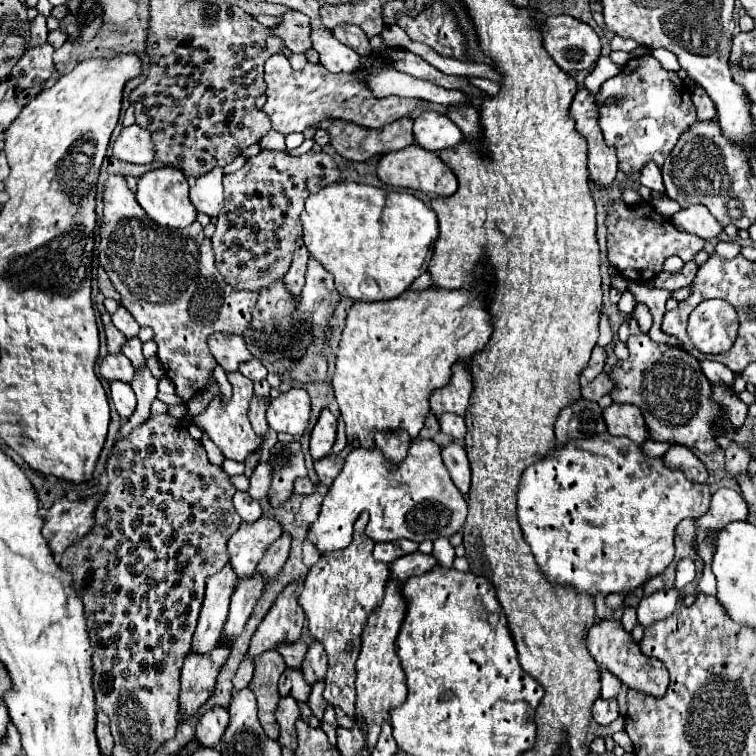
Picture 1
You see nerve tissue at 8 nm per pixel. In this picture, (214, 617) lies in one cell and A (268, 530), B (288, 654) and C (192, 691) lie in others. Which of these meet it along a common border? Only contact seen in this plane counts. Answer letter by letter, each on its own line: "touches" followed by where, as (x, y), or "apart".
A: touches (233, 569)
B: apart
C: touches (206, 653)

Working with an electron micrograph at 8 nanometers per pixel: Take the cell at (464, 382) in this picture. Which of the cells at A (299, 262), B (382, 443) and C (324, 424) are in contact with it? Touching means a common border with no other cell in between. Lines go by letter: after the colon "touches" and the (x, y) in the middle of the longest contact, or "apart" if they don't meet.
A: apart
B: apart
C: apart

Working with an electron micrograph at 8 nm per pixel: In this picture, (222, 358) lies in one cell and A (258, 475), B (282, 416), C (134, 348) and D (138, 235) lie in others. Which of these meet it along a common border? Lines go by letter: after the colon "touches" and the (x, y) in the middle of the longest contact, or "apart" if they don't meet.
A: apart
B: apart
C: apart
D: touches (210, 349)

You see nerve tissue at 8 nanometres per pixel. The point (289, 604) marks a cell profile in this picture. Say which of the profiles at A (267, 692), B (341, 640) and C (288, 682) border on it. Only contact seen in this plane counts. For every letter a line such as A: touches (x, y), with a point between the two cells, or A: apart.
A: touches (263, 652)
B: touches (301, 609)
C: apart

